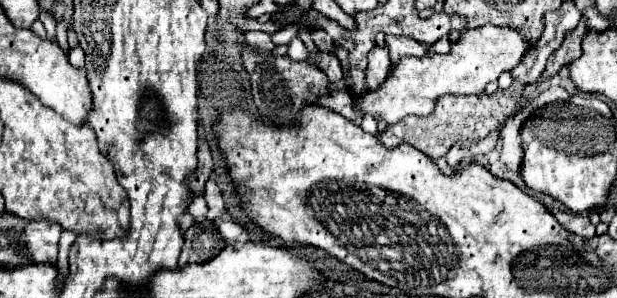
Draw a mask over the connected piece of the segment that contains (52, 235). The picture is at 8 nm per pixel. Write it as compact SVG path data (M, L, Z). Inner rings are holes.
M44 219L30 221L26 225L24 245L26 245L28 253L32 255L34 263L56 265L60 233L62 233L60 225L52 225L50 221L44 221Z

